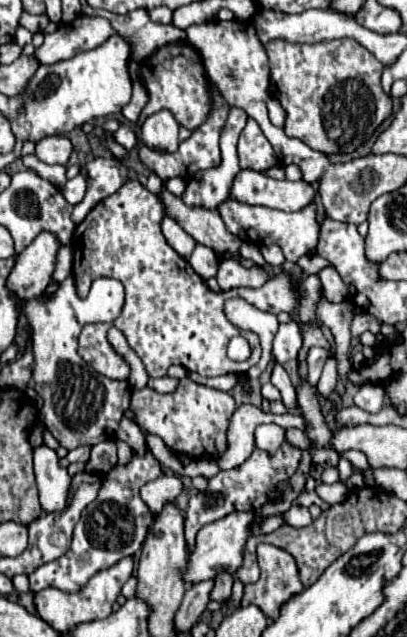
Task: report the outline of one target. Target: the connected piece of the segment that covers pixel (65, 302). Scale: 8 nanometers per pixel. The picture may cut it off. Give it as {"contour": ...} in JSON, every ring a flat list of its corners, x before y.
{"contour":[[68,276,56,294,52,298,36,298,32,302,26,302,24,312,26,318,32,326,32,346,34,346,34,370,32,370,32,388,42,396,44,406,42,406,42,418,46,428,52,432,52,436,60,442,60,446,72,450,78,446,92,446,102,440,112,440,118,424,128,410,128,398,130,398,130,386,128,382,116,382,110,378,100,376,96,370,92,370,76,352,78,348,78,334,84,324,98,322,112,322,114,318,120,316,120,310,124,306,124,286,112,278,98,278,87,298,80,300,76,296,76,286,72,282,72,276]]}

